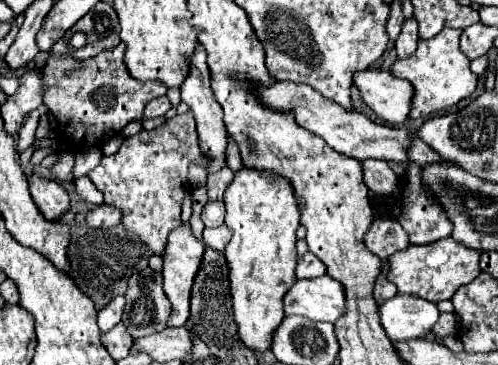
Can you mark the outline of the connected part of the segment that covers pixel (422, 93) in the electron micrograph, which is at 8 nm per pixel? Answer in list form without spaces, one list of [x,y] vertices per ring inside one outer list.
[[[443,28],[437,36],[431,40],[419,40],[417,52],[407,58],[407,60],[397,60],[391,68],[391,72],[397,78],[405,78],[413,84],[415,96],[413,96],[413,106],[411,106],[411,118],[425,118],[437,112],[443,112],[463,98],[471,96],[477,88],[479,76],[471,72],[471,58],[467,58],[461,48],[459,48],[459,36],[461,30],[451,30]]]

